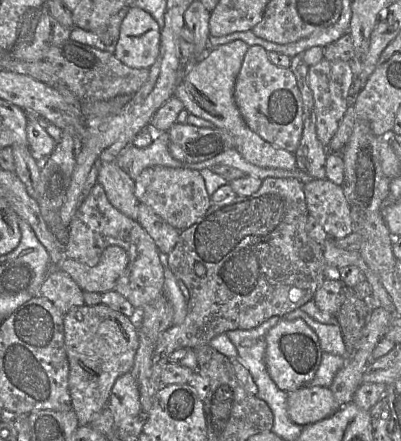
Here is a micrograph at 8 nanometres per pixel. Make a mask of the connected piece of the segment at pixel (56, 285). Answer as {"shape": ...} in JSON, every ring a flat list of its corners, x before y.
{"shape":[[59,267,52,268,40,288,40,295,49,299,65,314,75,306,84,305,84,291]]}

